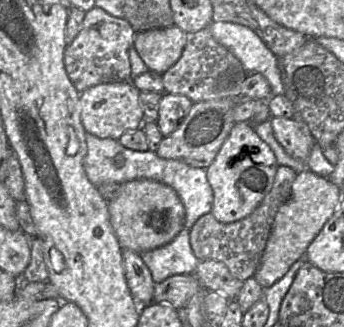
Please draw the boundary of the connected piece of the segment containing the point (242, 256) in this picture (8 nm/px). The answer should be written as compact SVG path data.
M279 165L271 190L247 217L232 222L221 223L209 212L201 216L190 228L190 246L199 261L215 260L225 264L231 275L245 281L257 270L265 249L273 220L279 207L288 199L292 183L297 173Z

